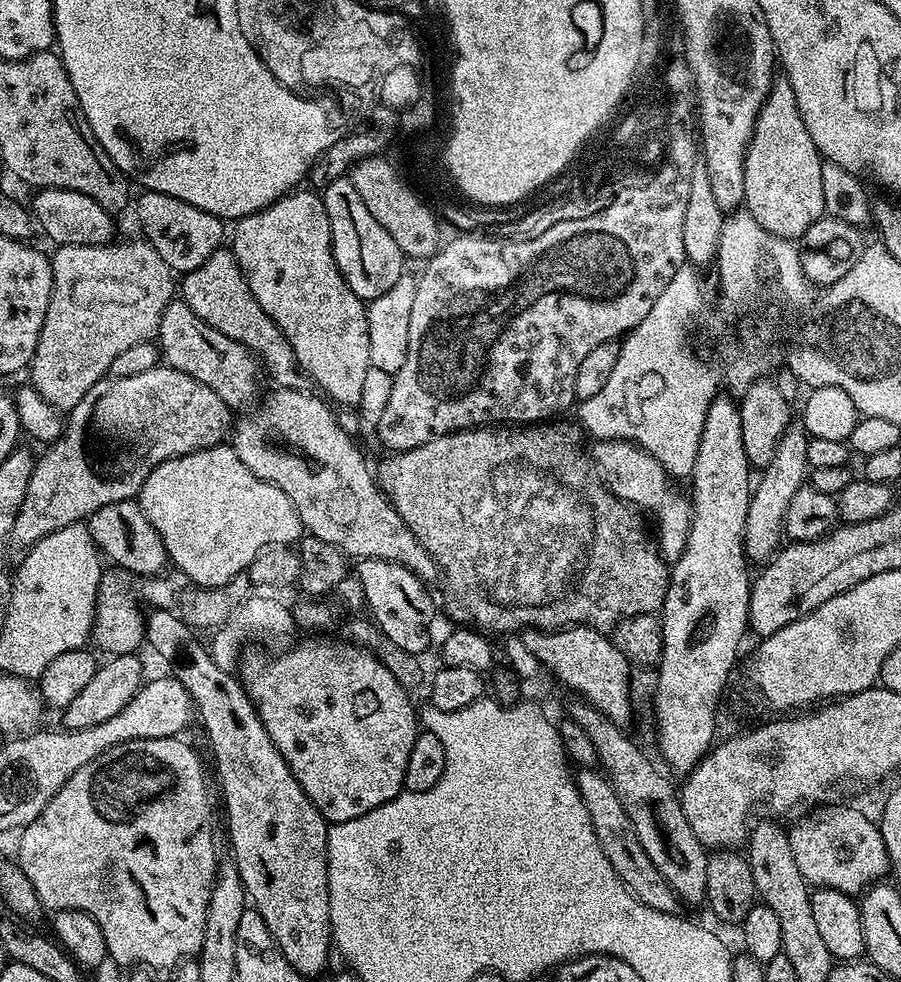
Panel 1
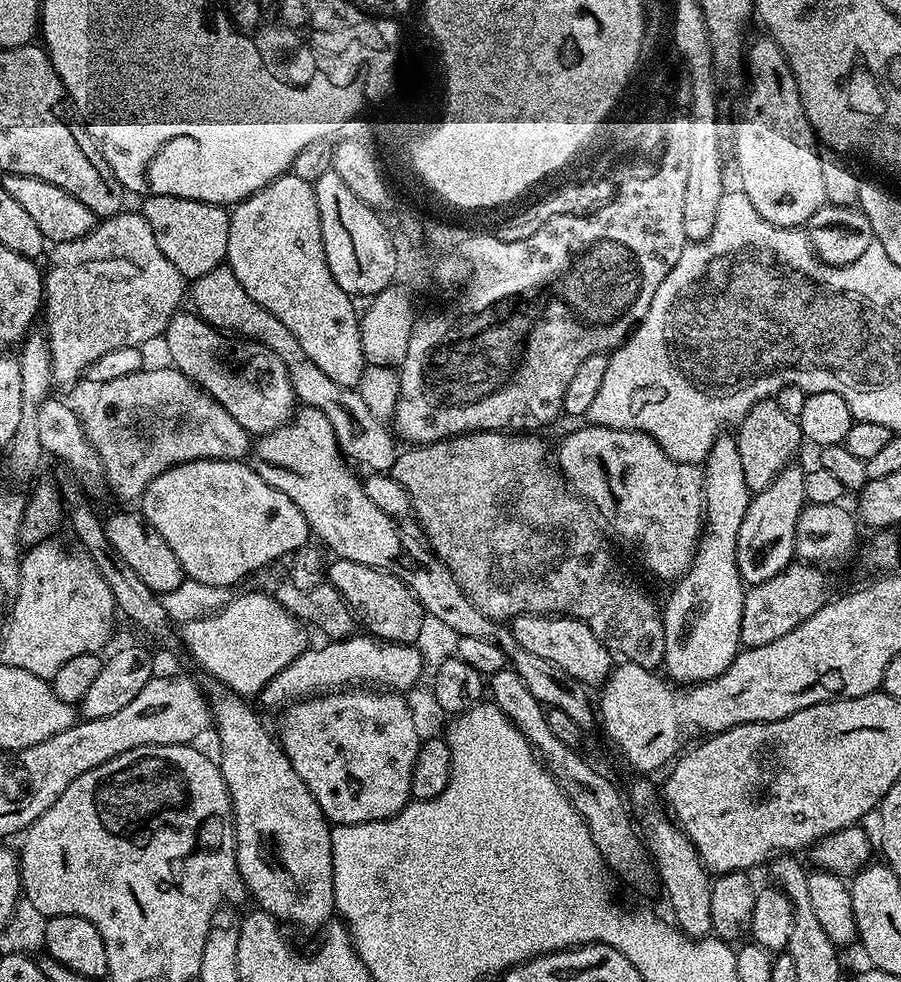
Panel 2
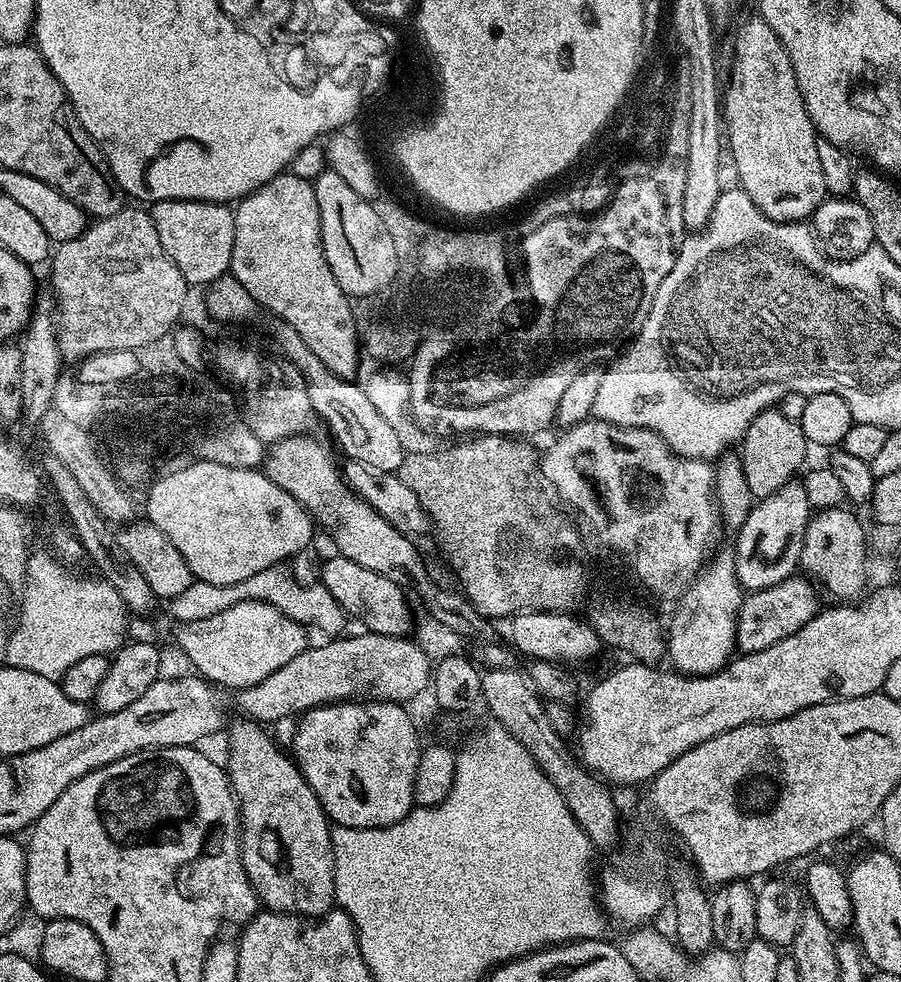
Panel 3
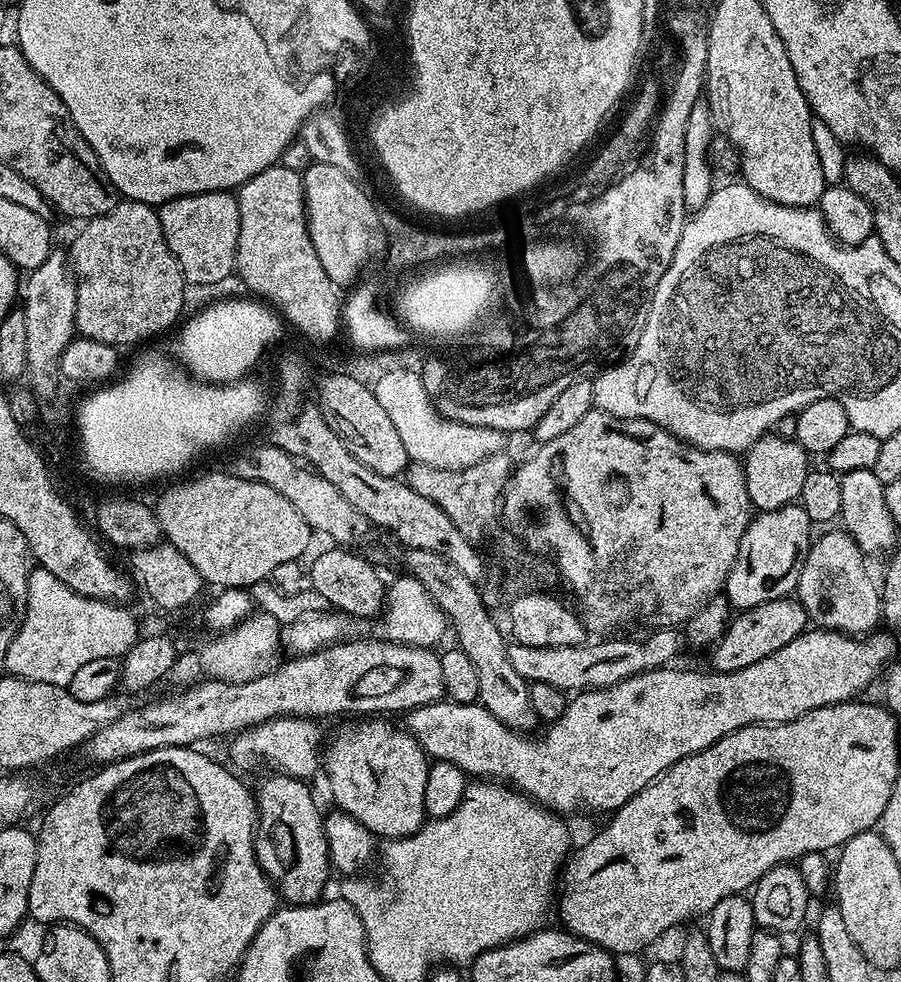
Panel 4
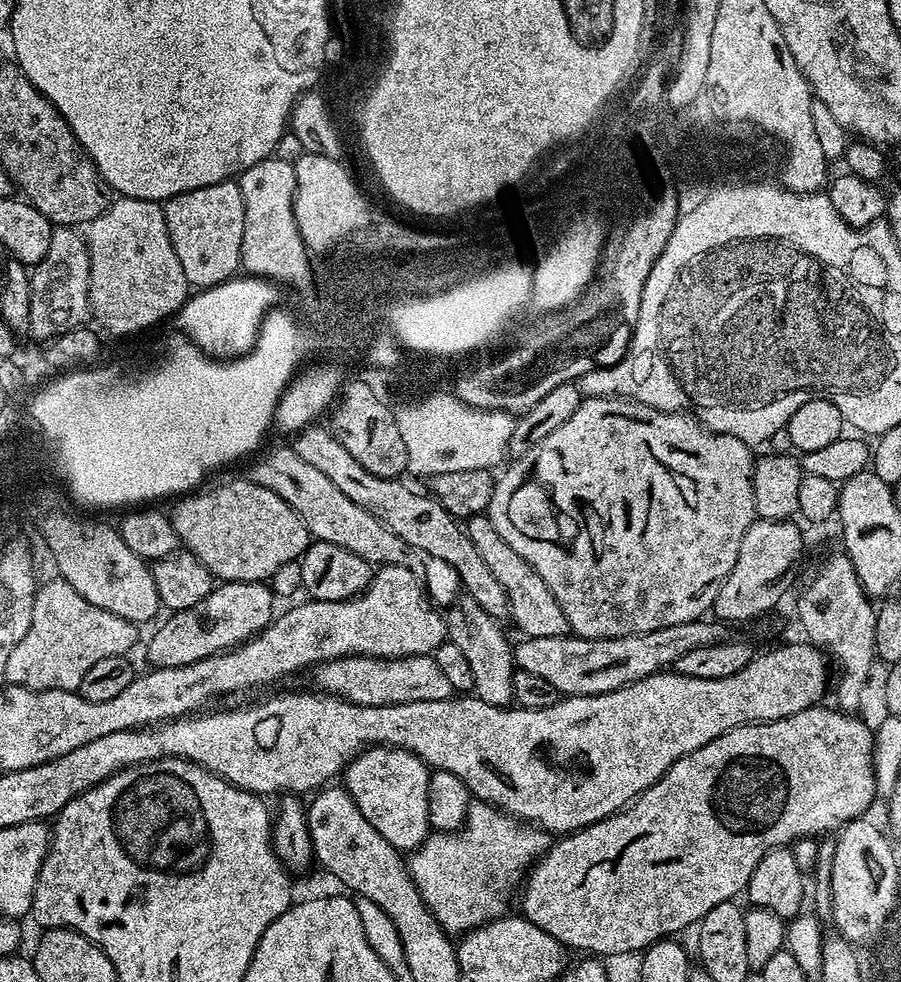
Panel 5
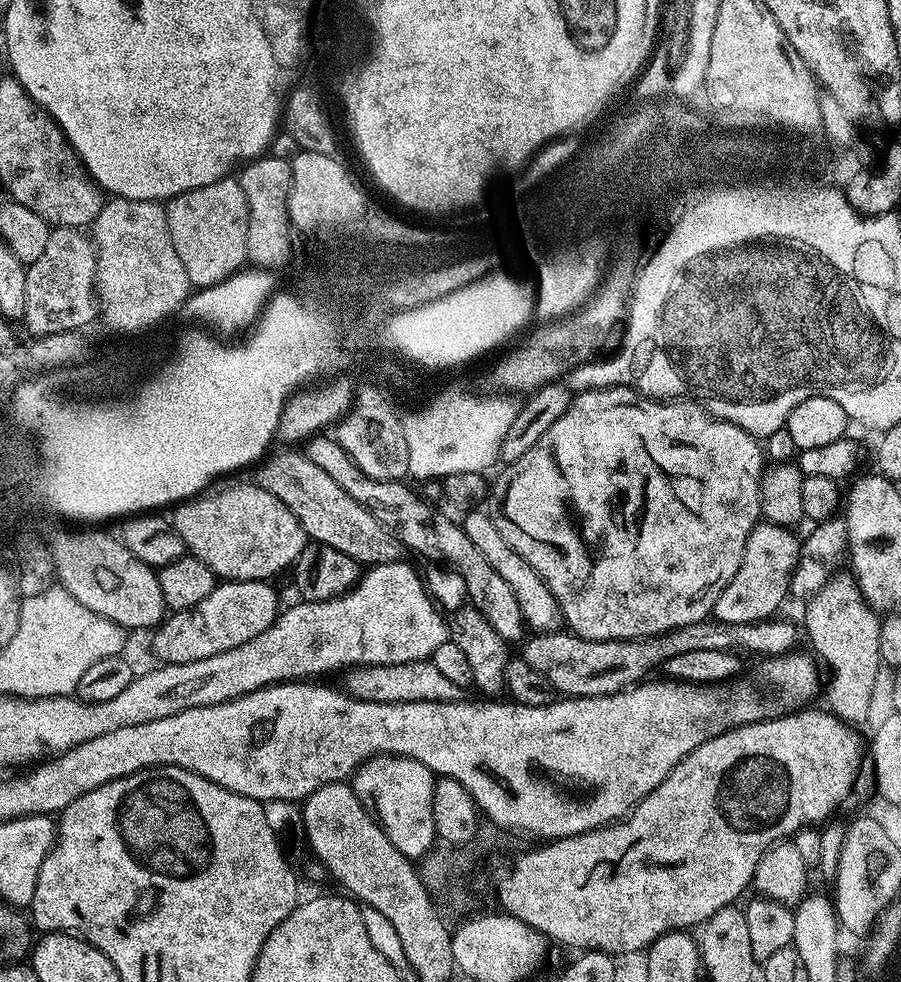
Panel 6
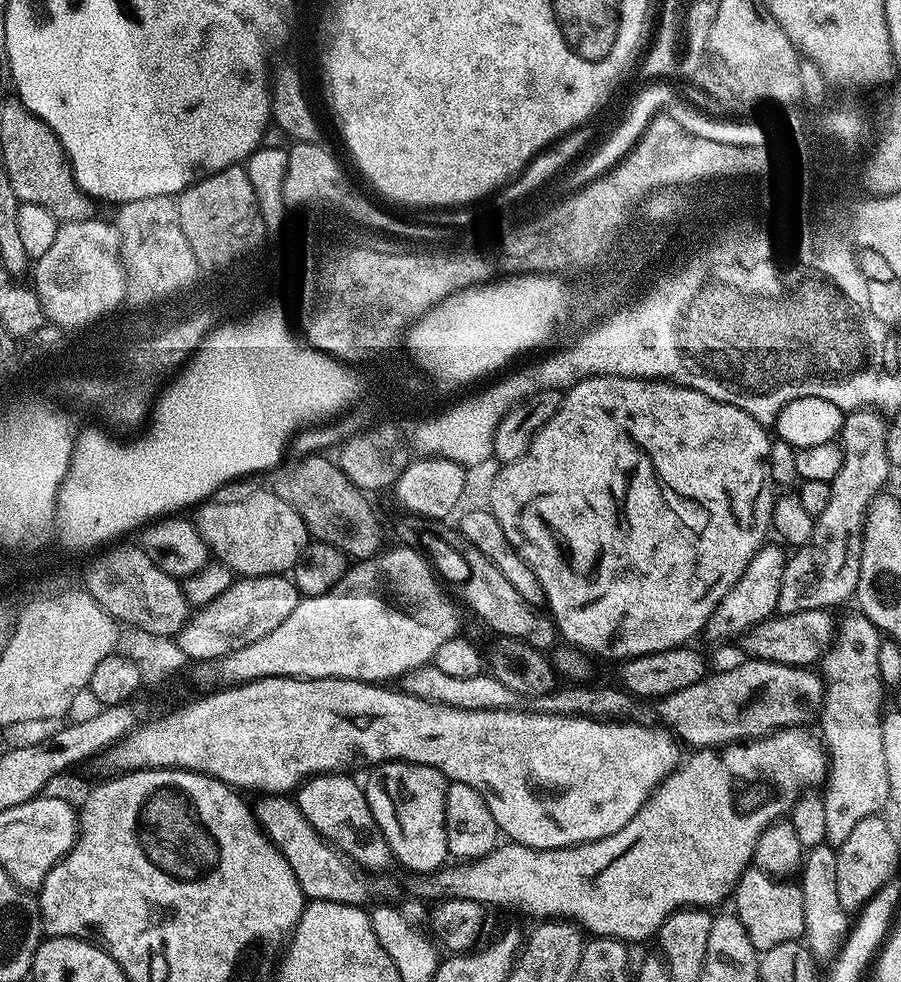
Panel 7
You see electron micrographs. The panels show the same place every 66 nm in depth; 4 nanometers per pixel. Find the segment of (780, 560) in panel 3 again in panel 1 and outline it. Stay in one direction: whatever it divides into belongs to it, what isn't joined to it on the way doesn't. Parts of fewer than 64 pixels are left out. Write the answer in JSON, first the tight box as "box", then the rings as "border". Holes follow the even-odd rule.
{"box":[744,419,810,566],"border":[[[793,419],[786,426],[782,438],[776,447],[774,458],[762,469],[752,489],[752,501],[746,514],[746,530],[744,531],[744,557],[756,566],[763,566],[780,551],[784,536],[784,519],[790,510],[790,502],[794,494],[805,487],[810,465],[806,458],[806,446],[810,437],[804,429],[803,419]]]}

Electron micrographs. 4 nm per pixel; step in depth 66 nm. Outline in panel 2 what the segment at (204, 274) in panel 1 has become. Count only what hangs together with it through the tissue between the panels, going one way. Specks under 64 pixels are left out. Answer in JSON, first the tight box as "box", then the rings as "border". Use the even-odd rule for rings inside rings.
{"box":[190,268,398,473],"border":[[[215,268],[210,274],[194,281],[190,288],[190,304],[196,315],[202,317],[211,328],[224,334],[237,332],[248,340],[257,340],[260,348],[269,348],[287,366],[292,389],[295,390],[299,401],[326,414],[336,440],[340,443],[341,452],[353,465],[361,464],[368,472],[391,473],[398,455],[398,447],[396,448],[397,437],[390,431],[389,425],[372,413],[370,406],[362,400],[356,388],[338,386],[334,378],[326,378],[326,374],[322,374],[322,370],[318,370],[318,366],[310,362],[306,350],[298,346],[298,338],[294,338],[294,334],[290,334],[290,330],[286,330],[286,326],[282,326],[282,322],[278,322],[274,314],[258,306],[258,302],[254,302],[254,298],[246,294],[246,290],[242,290],[242,282],[234,278],[231,268]]]}

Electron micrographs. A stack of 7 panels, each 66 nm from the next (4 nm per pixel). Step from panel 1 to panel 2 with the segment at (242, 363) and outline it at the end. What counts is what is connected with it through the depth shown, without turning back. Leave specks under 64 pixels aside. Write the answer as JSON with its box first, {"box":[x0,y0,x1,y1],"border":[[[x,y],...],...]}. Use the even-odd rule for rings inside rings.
{"box":[162,310,298,438],"border":[[[181,310],[173,314],[170,322],[166,326],[162,337],[162,343],[168,347],[168,356],[171,363],[182,374],[186,374],[195,384],[199,384],[204,391],[209,392],[215,400],[223,406],[232,417],[253,437],[259,438],[272,432],[275,428],[282,428],[289,420],[292,419],[298,408],[298,397],[292,383],[288,377],[288,368],[281,362],[269,348],[260,348],[260,388],[243,372],[240,368],[231,368],[224,361],[224,344],[221,333],[217,329],[211,328],[195,311]]]}

